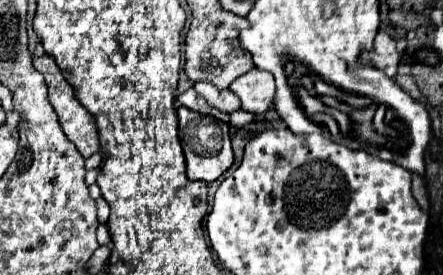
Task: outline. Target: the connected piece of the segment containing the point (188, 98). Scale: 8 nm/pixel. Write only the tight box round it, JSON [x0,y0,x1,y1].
[178,88,230,122]

